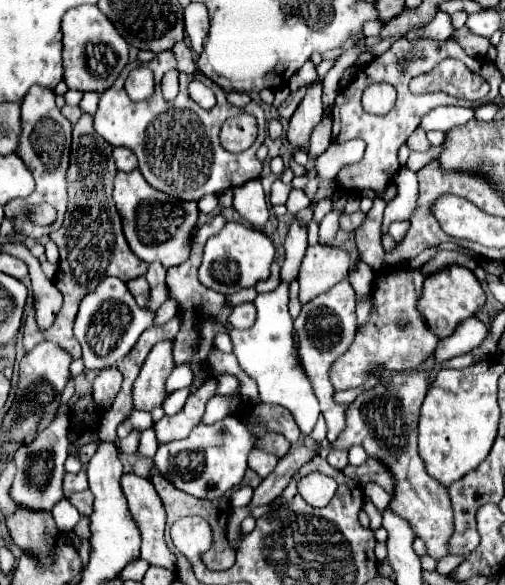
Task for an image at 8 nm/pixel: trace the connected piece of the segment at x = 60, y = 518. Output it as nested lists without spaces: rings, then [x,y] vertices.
[[[69,500],[59,502],[59,506],[55,506],[55,510],[51,512],[59,532],[71,532],[75,528],[75,524],[81,520],[81,514],[69,504]]]

